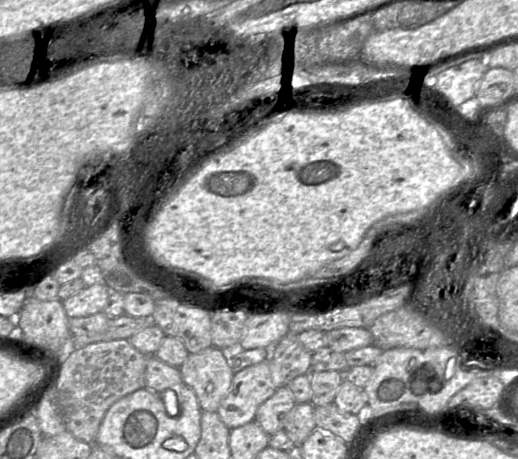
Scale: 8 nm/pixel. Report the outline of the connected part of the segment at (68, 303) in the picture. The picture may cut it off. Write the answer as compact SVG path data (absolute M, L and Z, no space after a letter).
M105 283L86 286L63 300L62 305L68 318L88 317L104 310L110 292Z

